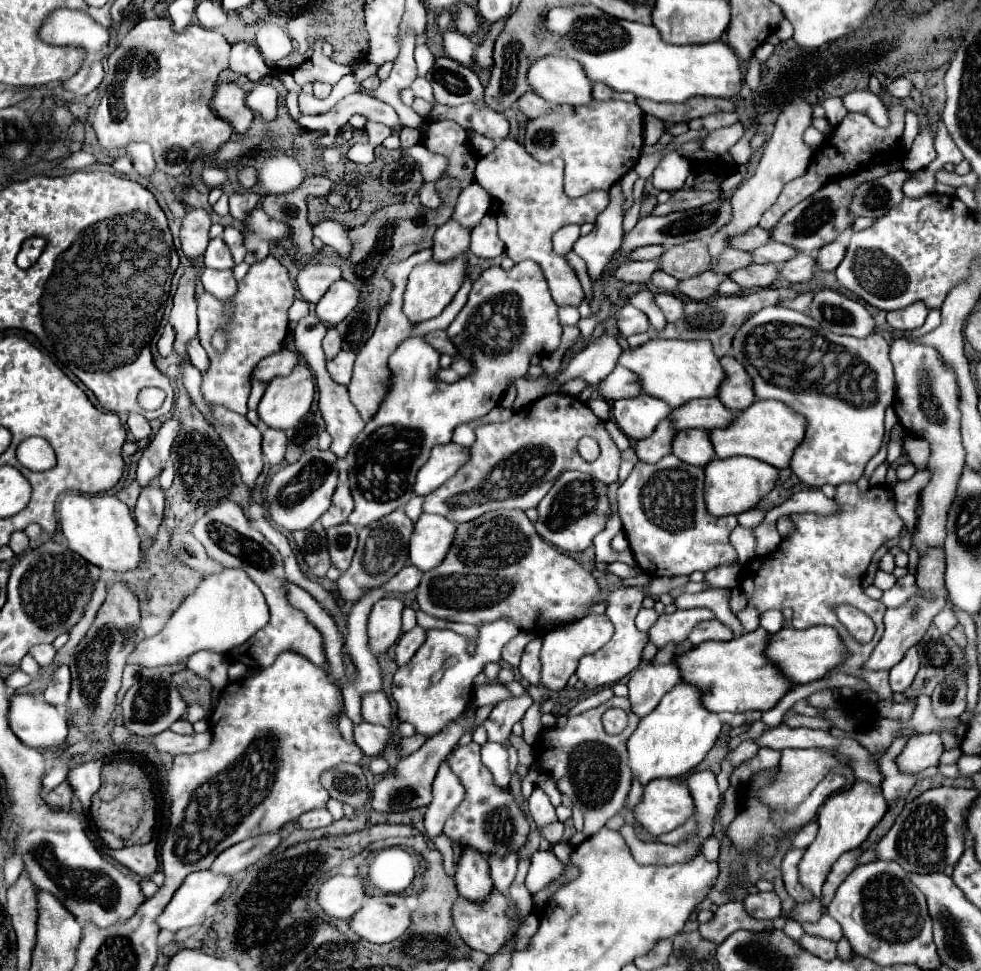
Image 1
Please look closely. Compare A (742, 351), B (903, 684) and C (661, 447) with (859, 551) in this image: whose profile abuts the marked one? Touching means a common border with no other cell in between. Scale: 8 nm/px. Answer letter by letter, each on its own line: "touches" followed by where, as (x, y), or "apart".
A: touches (846, 482)
B: touches (889, 682)
C: apart

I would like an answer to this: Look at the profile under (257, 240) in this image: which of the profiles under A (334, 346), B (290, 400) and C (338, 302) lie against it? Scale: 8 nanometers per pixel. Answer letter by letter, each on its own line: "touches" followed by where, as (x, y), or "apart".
A: apart
B: apart
C: apart

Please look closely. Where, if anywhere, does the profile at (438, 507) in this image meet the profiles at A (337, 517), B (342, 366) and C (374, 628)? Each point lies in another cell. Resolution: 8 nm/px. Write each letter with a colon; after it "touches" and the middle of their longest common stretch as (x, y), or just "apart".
A: apart
B: apart
C: apart

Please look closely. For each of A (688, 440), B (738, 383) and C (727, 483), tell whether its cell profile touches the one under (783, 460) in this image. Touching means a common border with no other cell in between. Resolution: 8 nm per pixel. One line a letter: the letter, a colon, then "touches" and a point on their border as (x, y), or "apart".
A: touches (711, 444)
B: touches (748, 407)
C: touches (751, 457)

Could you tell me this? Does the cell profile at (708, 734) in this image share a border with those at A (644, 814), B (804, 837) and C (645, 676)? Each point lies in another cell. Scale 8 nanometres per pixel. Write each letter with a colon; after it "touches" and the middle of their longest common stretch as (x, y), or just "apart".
A: touches (663, 777)
B: apart
C: touches (661, 698)

